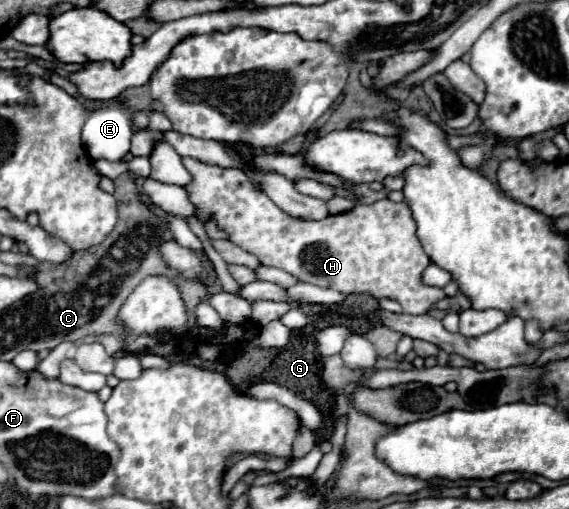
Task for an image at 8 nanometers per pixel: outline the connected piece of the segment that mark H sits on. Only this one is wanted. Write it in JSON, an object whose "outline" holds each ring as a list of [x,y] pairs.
{"outline":[[[182,157],[182,165],[192,175],[192,183],[186,185],[186,189],[192,197],[192,203],[200,209],[200,215],[214,215],[220,229],[230,235],[230,241],[256,255],[262,265],[284,269],[304,283],[332,287],[342,293],[368,293],[372,297],[390,297],[402,305],[404,313],[410,315],[424,315],[434,301],[446,297],[442,289],[428,287],[420,281],[422,271],[430,265],[430,257],[426,255],[416,235],[416,221],[406,201],[392,203],[390,199],[380,199],[370,205],[354,205],[350,211],[336,217],[326,217],[324,221],[296,221],[288,217],[282,209],[278,209],[264,191],[254,189],[248,175],[240,173],[238,169],[204,165],[192,157]]]}

